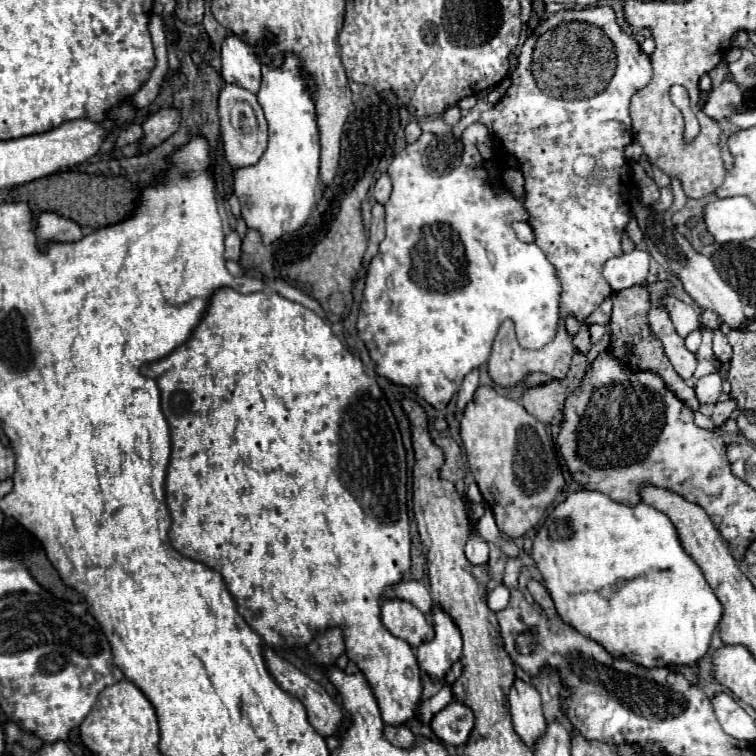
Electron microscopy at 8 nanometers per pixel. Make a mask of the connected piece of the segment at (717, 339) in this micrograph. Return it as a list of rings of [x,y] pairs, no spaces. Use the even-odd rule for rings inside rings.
[[[720,329],[714,331],[714,355],[716,355],[722,363],[726,363],[726,361],[732,359],[732,347],[730,347],[730,343],[726,341],[726,337],[720,333]]]

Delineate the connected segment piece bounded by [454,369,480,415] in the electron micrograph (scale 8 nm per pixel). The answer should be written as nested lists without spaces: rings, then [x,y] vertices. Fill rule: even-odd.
[[[472,369],[472,371],[464,377],[464,381],[462,381],[462,385],[460,385],[460,391],[458,391],[454,415],[460,415],[460,413],[464,411],[464,407],[466,407],[466,403],[472,399],[472,395],[474,395],[474,391],[476,391],[476,387],[478,387],[478,377],[480,377],[480,369]]]

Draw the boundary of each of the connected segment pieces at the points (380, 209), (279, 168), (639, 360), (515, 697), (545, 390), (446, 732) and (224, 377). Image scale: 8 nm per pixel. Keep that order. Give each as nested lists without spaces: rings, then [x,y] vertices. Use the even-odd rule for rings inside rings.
[[[376,203],[372,207],[372,225],[370,225],[370,239],[368,239],[368,249],[366,249],[366,255],[364,259],[370,261],[376,251],[378,251],[378,245],[380,241],[384,239],[384,205]]]
[[[286,55],[280,69],[262,67],[258,103],[268,121],[268,149],[252,167],[234,169],[234,193],[242,205],[242,217],[250,229],[262,235],[266,245],[306,225],[315,207],[320,167],[320,139],[316,107],[306,89],[306,79],[296,55]]]
[[[644,283],[644,285],[624,289],[624,291],[616,291],[616,293],[612,293],[612,301],[614,301],[614,309],[612,309],[612,319],[610,319],[610,327],[612,327],[610,345],[614,349],[614,355],[632,369],[654,369],[654,371],[658,371],[660,377],[668,383],[668,387],[672,387],[672,391],[676,391],[676,395],[680,399],[684,399],[684,403],[692,405],[694,403],[694,389],[688,387],[678,377],[670,359],[664,353],[662,341],[650,329],[650,323],[648,323],[648,309],[650,309],[648,285]]]
[[[516,677],[516,681],[510,687],[508,701],[516,733],[524,739],[528,747],[532,747],[532,743],[544,733],[546,727],[538,689],[532,683],[526,683],[520,677]]]
[[[574,349],[572,355],[572,365],[562,381],[548,381],[544,385],[530,387],[522,393],[522,405],[528,413],[536,415],[544,425],[558,425],[562,423],[562,409],[564,409],[564,399],[568,397],[570,391],[574,391],[580,385],[580,379],[584,377],[588,367],[588,359],[584,353]]]
[[[452,701],[432,717],[430,725],[440,741],[458,747],[468,741],[468,735],[474,727],[474,715],[466,705]]]
[[[224,287],[212,295],[208,313],[194,329],[192,337],[182,347],[174,349],[168,357],[144,365],[140,371],[142,375],[156,379],[156,385],[160,389],[160,407],[170,425],[172,453],[166,473],[166,497],[168,497],[166,503],[172,515],[172,529],[170,529],[172,545],[182,555],[206,563],[224,577],[228,591],[238,603],[238,613],[246,619],[246,623],[252,629],[256,629],[256,633],[264,639],[264,643],[274,649],[304,647],[314,639],[316,633],[340,627],[346,643],[346,655],[364,673],[378,701],[382,721],[396,725],[416,717],[416,707],[420,703],[420,693],[422,693],[422,679],[416,655],[406,641],[394,637],[380,621],[380,605],[382,605],[380,595],[388,587],[400,583],[404,575],[410,571],[410,523],[406,511],[406,451],[392,409],[384,393],[380,391],[376,379],[366,373],[362,361],[340,343],[340,339],[332,333],[330,325],[322,317],[318,317],[304,305],[288,301],[282,295],[270,291],[242,295],[230,287]]]

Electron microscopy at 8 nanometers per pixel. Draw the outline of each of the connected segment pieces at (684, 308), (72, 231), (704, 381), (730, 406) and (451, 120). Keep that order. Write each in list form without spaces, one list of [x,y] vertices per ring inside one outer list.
[[[664,295],[662,301],[660,301],[662,307],[666,307],[674,327],[676,327],[676,333],[680,337],[688,337],[694,329],[700,327],[700,311],[694,309],[692,305],[680,301],[678,297],[674,295]]]
[[[46,211],[38,215],[38,223],[36,223],[36,241],[38,247],[46,247],[46,243],[62,243],[62,241],[80,241],[82,239],[82,231],[76,223]]]
[[[718,373],[702,377],[696,385],[696,397],[700,403],[716,403],[720,393],[722,393],[722,379]]]
[[[728,399],[728,401],[724,401],[724,403],[716,403],[716,407],[714,407],[714,415],[712,415],[714,423],[722,423],[722,421],[726,421],[726,419],[732,415],[734,409],[736,409],[736,399]]]
[[[452,105],[452,107],[448,107],[448,109],[444,111],[444,115],[442,115],[442,121],[444,121],[446,125],[454,127],[454,125],[460,121],[460,117],[462,117],[462,111],[460,111],[460,107],[458,107],[458,105]]]

